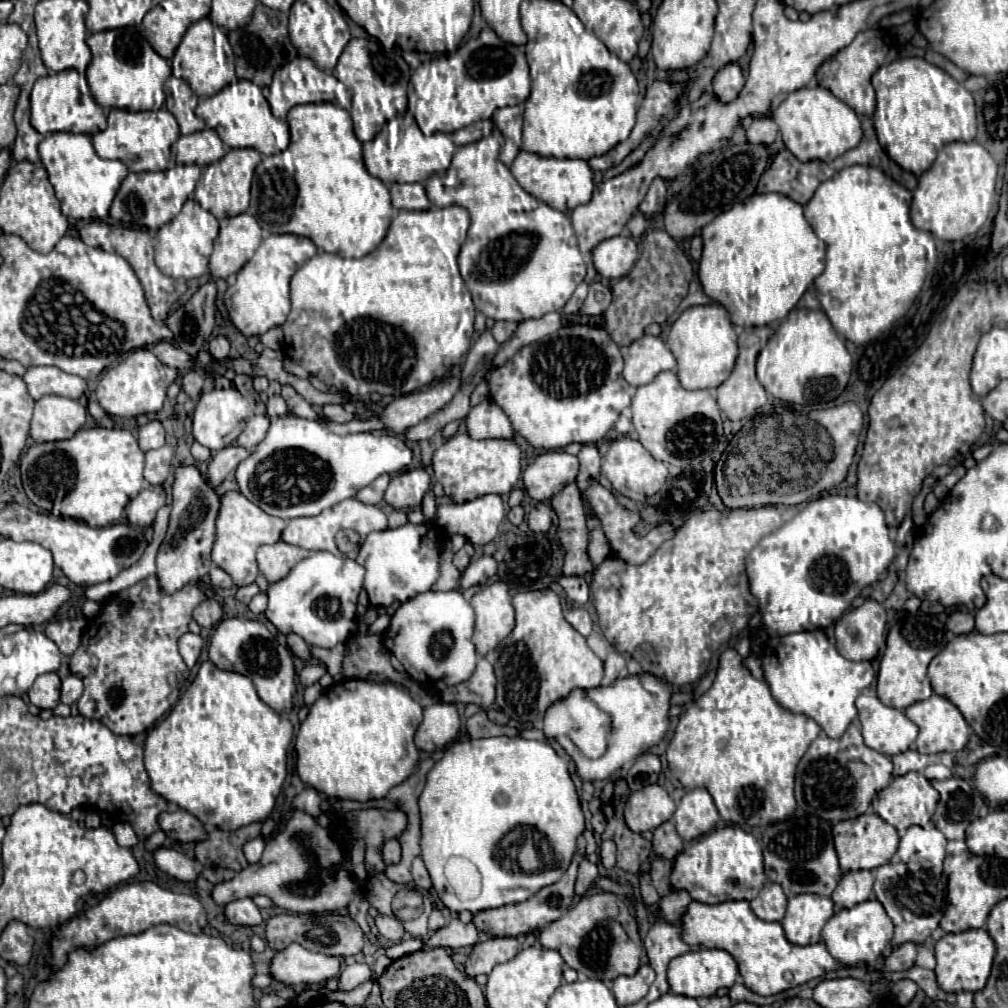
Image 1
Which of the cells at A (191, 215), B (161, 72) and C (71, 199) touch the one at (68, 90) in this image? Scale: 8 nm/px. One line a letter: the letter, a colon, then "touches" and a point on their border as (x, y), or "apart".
A: apart
B: touches (92, 95)
C: touches (70, 132)

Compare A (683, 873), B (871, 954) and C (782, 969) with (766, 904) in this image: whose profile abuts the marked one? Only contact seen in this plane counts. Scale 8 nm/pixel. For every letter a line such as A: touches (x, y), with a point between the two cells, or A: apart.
A: touches (759, 891)
B: apart
C: touches (759, 917)

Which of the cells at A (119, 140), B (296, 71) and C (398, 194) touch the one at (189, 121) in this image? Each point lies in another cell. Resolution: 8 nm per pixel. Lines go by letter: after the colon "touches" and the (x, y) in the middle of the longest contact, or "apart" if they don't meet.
A: touches (175, 119)
B: apart
C: apart

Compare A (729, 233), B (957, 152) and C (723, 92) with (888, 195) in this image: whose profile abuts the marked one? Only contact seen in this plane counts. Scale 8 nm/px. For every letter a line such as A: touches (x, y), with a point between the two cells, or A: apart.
A: touches (820, 238)
B: touches (915, 225)
C: apart

